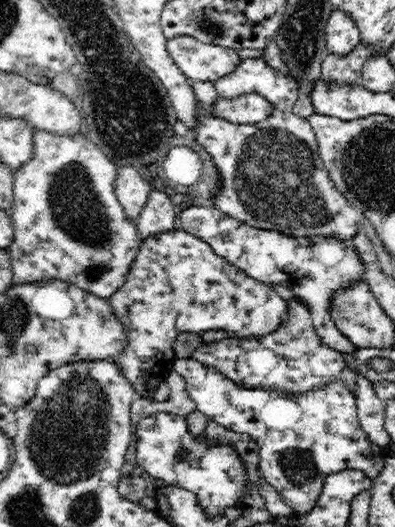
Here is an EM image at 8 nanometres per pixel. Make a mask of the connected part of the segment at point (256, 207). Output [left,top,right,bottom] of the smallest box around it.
[194,58,365,240]

